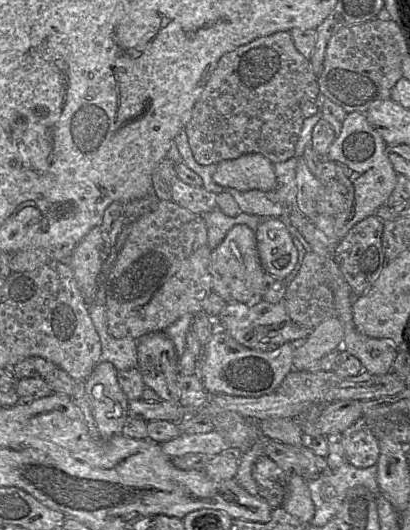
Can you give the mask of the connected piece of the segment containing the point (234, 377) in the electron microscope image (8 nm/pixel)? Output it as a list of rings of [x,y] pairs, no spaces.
[[[216,329],[210,341],[202,347],[197,364],[197,374],[200,376],[205,389],[210,393],[223,393],[243,397],[259,397],[273,392],[293,369],[293,353],[295,342],[286,342],[272,351],[250,349],[238,343],[228,332]]]

